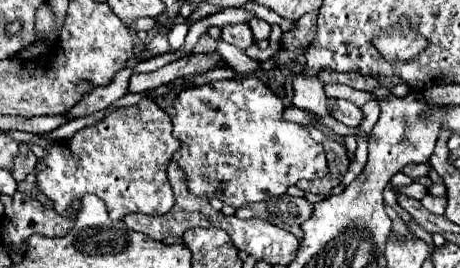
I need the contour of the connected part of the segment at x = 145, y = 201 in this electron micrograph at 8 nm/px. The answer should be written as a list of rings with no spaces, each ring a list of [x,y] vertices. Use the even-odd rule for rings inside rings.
[[[144,97],[138,105],[120,107],[100,123],[78,131],[72,139],[48,147],[48,167],[38,173],[38,187],[52,199],[60,215],[74,197],[84,193],[98,195],[114,221],[124,219],[128,213],[166,215],[174,207],[166,167],[178,149],[180,141],[172,137],[172,119],[154,99]]]

